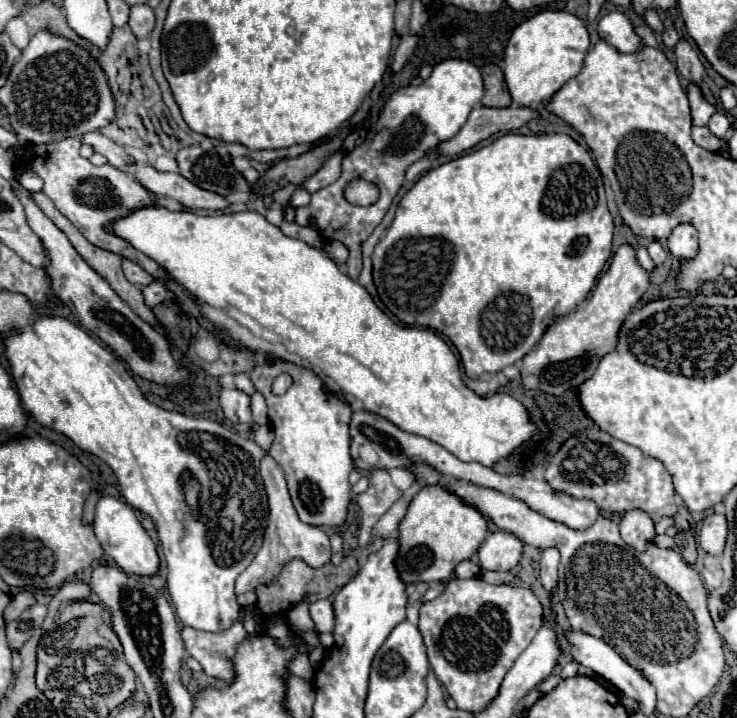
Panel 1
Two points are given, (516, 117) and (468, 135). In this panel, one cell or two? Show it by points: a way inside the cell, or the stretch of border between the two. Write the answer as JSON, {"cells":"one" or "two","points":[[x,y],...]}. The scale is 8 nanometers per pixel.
{"cells":"one","points":[[493,127]]}

